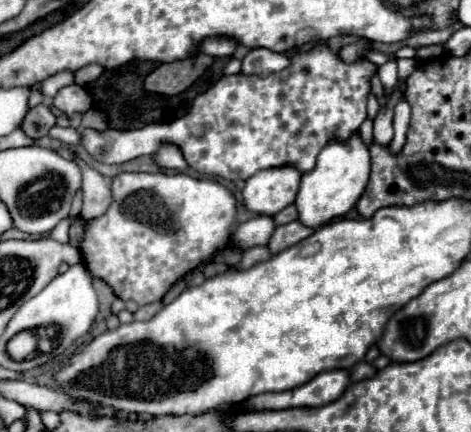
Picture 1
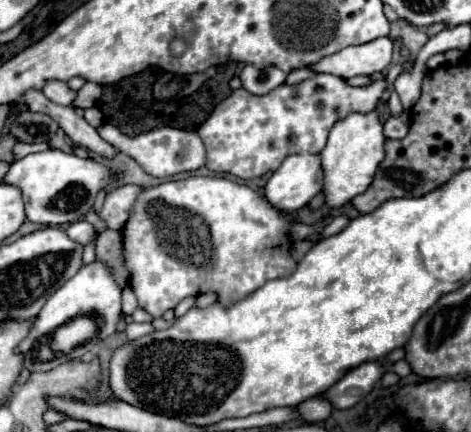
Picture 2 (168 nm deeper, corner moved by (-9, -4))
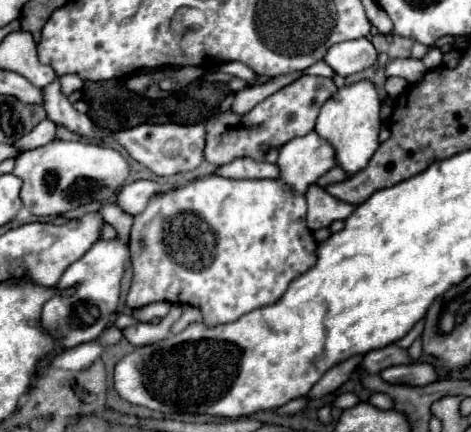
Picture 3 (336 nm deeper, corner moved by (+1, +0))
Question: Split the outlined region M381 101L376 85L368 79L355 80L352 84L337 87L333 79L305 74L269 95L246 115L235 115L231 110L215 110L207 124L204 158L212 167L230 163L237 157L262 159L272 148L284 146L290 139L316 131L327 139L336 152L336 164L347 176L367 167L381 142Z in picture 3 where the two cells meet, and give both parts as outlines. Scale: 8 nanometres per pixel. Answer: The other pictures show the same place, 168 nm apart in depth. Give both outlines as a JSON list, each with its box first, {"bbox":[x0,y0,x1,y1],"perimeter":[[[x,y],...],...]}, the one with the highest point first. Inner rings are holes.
[{"bbox":[204,74,338,167],"perimeter":[[[305,74],[290,84],[269,95],[258,103],[246,115],[235,115],[231,110],[221,112],[215,110],[207,124],[206,146],[204,158],[206,163],[214,163],[212,167],[230,163],[237,157],[262,159],[272,148],[284,146],[290,139],[301,137],[314,130],[314,126],[322,105],[326,103],[338,87],[333,79],[317,75]]]},{"bbox":[313,79,385,176],"perimeter":[[[361,79],[339,87],[322,105],[313,131],[330,141],[336,152],[336,164],[344,169],[347,176],[367,167],[372,155],[381,145],[379,133],[385,123],[381,118],[382,104],[376,85],[368,79]]]}]

